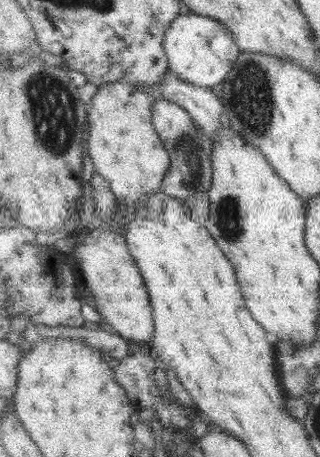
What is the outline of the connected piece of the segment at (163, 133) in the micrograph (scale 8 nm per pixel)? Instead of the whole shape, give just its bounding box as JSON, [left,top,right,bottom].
[152,96,212,196]

